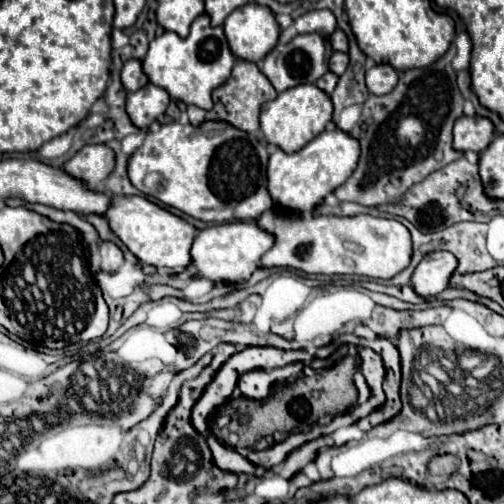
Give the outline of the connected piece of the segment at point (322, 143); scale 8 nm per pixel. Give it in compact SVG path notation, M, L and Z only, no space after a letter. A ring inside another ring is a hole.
M327 128L317 138L313 138L307 146L293 154L285 154L283 150L273 150L267 164L267 190L273 202L283 210L293 210L297 214L313 210L321 200L339 188L347 176L355 170L359 158L359 142L349 134Z

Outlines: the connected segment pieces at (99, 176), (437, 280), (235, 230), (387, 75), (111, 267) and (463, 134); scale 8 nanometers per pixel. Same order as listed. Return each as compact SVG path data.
M89 144L83 146L71 160L65 162L63 170L81 180L85 188L95 190L99 182L103 182L115 166L115 156L113 150L105 144Z
M451 252L427 254L411 276L411 286L421 298L431 298L449 286L449 278L457 268L457 260Z
M253 220L209 226L197 232L191 244L191 264L187 268L193 268L201 278L207 278L211 282L241 284L247 282L249 276L259 268L259 258L271 246L273 246L273 236L263 232Z
M377 64L367 70L367 90L375 96L383 96L395 88L399 74L389 64Z
M101 242L101 270L115 272L123 264L123 252L113 242Z
M461 116L453 126L453 148L459 152L483 152L493 140L493 124L487 118Z

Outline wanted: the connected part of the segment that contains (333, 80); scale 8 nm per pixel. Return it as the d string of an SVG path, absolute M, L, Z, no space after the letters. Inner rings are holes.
M327 72L325 76L321 76L321 78L315 82L315 86L321 88L325 94L331 94L333 88L335 88L335 84L337 84L337 76L335 76L333 72Z

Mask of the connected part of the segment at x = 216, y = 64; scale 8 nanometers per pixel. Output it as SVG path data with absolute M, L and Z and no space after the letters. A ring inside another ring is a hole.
M201 14L193 24L187 38L179 38L175 32L163 32L149 44L149 52L143 58L143 72L151 84L169 92L171 100L211 110L211 92L227 82L235 56L231 54L223 28L213 28L207 14Z

